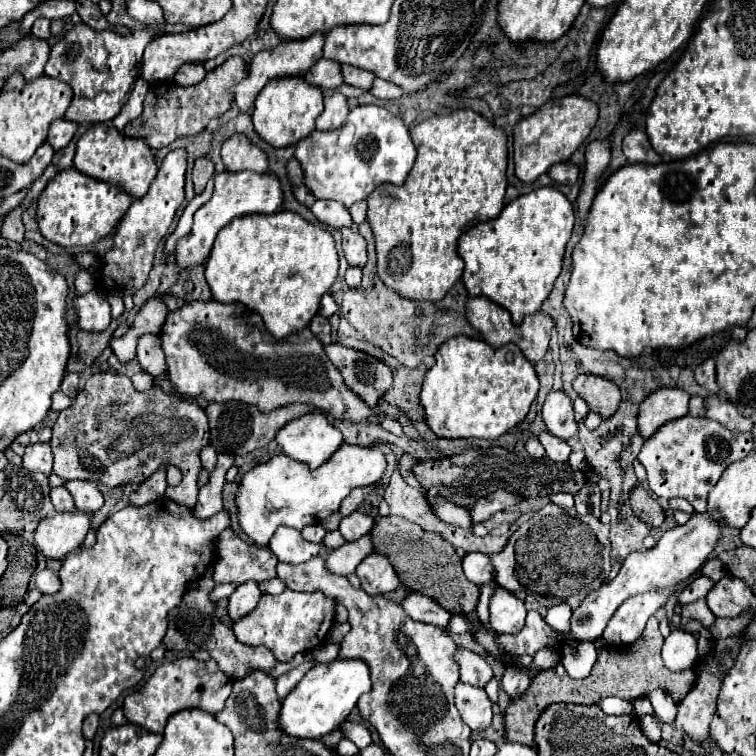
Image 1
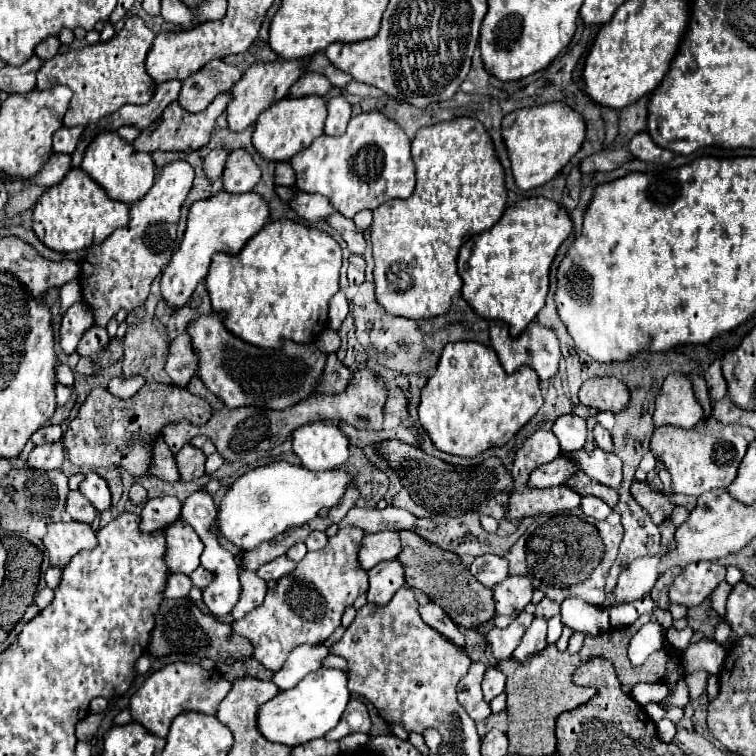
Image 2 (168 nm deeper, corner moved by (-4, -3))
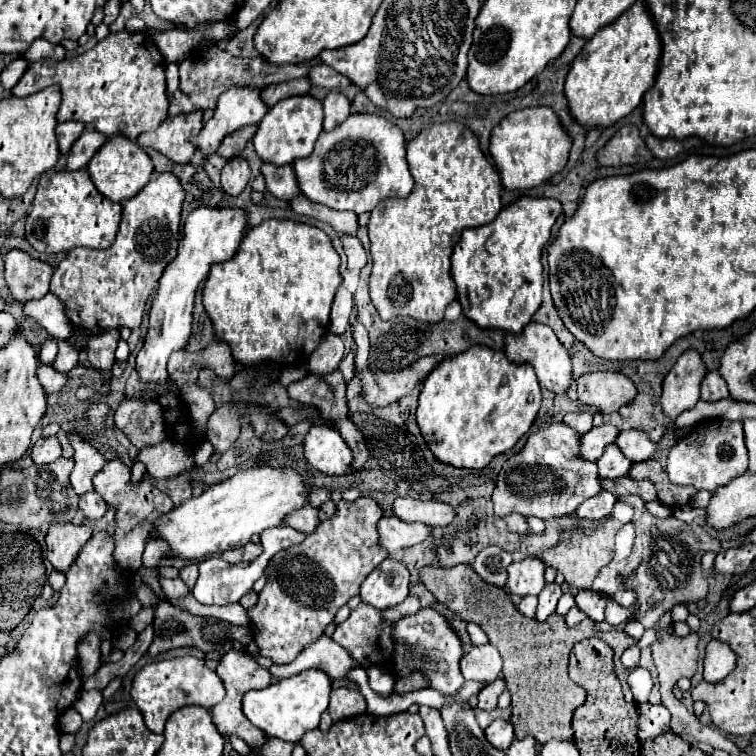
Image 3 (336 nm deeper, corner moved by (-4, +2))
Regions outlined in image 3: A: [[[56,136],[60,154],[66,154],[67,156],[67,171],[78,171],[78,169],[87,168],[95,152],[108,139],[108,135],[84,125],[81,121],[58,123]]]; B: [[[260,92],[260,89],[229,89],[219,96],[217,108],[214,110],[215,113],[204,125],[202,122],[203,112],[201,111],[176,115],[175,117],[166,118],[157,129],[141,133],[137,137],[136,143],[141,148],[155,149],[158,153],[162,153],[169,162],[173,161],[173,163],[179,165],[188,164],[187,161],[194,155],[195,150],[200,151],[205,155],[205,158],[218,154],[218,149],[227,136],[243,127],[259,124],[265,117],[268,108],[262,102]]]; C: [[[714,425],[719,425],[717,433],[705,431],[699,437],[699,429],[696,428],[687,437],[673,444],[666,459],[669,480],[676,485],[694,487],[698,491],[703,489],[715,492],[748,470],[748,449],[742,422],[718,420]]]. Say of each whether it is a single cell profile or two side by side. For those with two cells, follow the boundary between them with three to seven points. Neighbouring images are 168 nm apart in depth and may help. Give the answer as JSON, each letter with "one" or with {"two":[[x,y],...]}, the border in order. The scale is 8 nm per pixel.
{"A":{"two":[[86,126],[69,151],[65,153]]},"B":{"two":[[204,125],[189,140],[195,149]]},"C":"one"}

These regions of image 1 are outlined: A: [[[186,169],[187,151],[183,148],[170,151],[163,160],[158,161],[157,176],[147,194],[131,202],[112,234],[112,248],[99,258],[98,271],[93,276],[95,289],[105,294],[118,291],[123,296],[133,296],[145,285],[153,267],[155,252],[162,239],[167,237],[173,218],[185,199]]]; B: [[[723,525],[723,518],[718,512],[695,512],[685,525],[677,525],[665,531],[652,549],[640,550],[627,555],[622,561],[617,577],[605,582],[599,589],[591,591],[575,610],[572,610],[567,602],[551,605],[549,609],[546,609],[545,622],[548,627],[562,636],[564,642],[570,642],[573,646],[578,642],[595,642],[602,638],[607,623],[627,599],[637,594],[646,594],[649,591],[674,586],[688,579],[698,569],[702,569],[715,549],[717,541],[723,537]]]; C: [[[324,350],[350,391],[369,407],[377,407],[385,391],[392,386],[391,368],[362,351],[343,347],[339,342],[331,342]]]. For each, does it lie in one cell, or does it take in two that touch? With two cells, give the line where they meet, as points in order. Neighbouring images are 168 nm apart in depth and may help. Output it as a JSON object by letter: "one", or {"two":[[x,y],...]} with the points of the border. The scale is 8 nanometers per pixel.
{"A":"one","B":{"two":[[573,610],[570,618],[570,641]]},"C":"one"}

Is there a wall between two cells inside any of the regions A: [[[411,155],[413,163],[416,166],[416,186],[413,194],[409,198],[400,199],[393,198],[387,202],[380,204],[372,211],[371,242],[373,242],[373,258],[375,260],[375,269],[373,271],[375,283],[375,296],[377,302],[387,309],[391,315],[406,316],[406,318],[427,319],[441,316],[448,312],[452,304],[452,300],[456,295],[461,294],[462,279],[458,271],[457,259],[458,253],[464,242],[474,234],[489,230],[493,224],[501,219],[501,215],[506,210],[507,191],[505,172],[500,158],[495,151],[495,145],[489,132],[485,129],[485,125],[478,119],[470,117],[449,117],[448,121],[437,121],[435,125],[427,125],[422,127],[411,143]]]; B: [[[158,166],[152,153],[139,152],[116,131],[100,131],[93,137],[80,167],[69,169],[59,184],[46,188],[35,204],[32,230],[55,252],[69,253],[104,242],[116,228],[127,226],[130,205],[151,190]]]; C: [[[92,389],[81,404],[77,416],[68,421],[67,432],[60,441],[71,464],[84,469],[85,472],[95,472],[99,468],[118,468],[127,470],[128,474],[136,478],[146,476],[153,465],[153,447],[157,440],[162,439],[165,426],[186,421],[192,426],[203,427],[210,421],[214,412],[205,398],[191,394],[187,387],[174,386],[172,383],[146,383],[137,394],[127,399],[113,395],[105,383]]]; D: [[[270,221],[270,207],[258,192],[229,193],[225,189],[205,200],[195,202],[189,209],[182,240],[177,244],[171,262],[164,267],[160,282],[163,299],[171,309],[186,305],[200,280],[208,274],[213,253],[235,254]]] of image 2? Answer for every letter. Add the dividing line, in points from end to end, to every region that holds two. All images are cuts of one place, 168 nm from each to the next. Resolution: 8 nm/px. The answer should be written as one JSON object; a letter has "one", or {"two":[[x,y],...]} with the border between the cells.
{"A":"one","B":{"two":[[79,167],[88,173],[111,198],[124,201],[129,205]]},"C":"one","D":"one"}

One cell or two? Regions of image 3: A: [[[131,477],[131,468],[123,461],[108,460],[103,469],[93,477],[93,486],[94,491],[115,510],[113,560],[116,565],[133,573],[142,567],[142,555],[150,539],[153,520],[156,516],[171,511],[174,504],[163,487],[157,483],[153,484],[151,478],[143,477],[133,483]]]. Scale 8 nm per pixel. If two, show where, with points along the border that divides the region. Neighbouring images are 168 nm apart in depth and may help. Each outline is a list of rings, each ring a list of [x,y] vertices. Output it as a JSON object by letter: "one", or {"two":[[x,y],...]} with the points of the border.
{"A":"one"}

